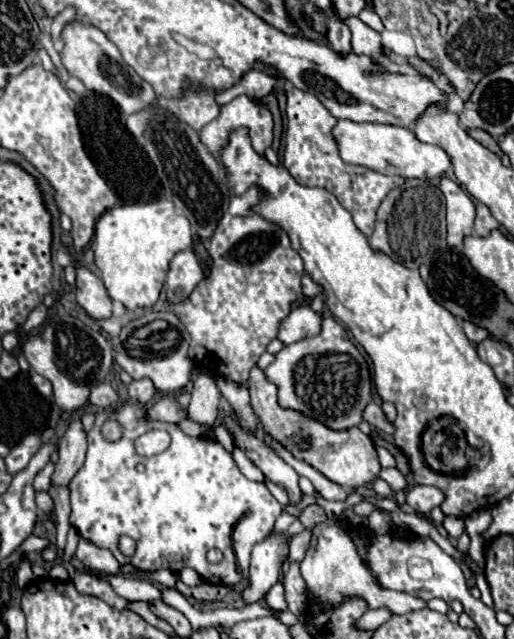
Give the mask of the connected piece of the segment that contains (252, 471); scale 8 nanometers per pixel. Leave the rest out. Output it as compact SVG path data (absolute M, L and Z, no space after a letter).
M234 443L234 451L232 451L232 455L234 455L234 459L236 459L236 463L238 463L240 471L242 471L242 473L244 473L248 479L264 482L265 477L263 473L260 471L260 469L258 469L258 467L256 467L256 465L254 465L254 463L252 463L252 461L250 461L250 459L248 459L246 451L244 451L242 447L238 447L236 443Z

